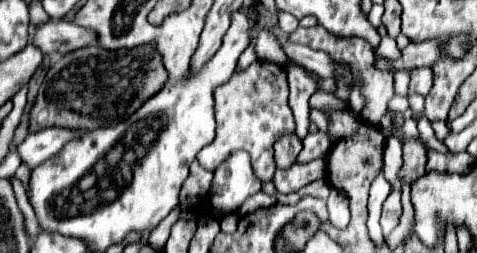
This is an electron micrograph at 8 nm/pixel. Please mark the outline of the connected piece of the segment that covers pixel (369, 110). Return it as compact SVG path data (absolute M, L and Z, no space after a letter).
M319 25L309 27L309 29L299 27L295 33L289 35L289 39L295 41L295 43L301 43L301 45L307 45L307 47L311 47L311 49L315 49L315 51L325 51L325 53L329 53L329 57L331 57L333 63L349 67L351 75L361 81L361 95L363 95L363 99L365 99L365 107L363 107L363 111L361 111L363 121L369 123L369 125L377 125L377 123L379 123L379 119L387 113L387 103L389 103L391 97L395 95L395 93L393 93L393 77L391 77L389 71L381 71L381 69L375 67L375 61L377 61L377 59L375 59L375 53L373 53L373 49L369 47L369 43L367 43L365 39L359 39L359 37L337 39L337 37L331 37L331 33L325 31L325 29L319 27Z

